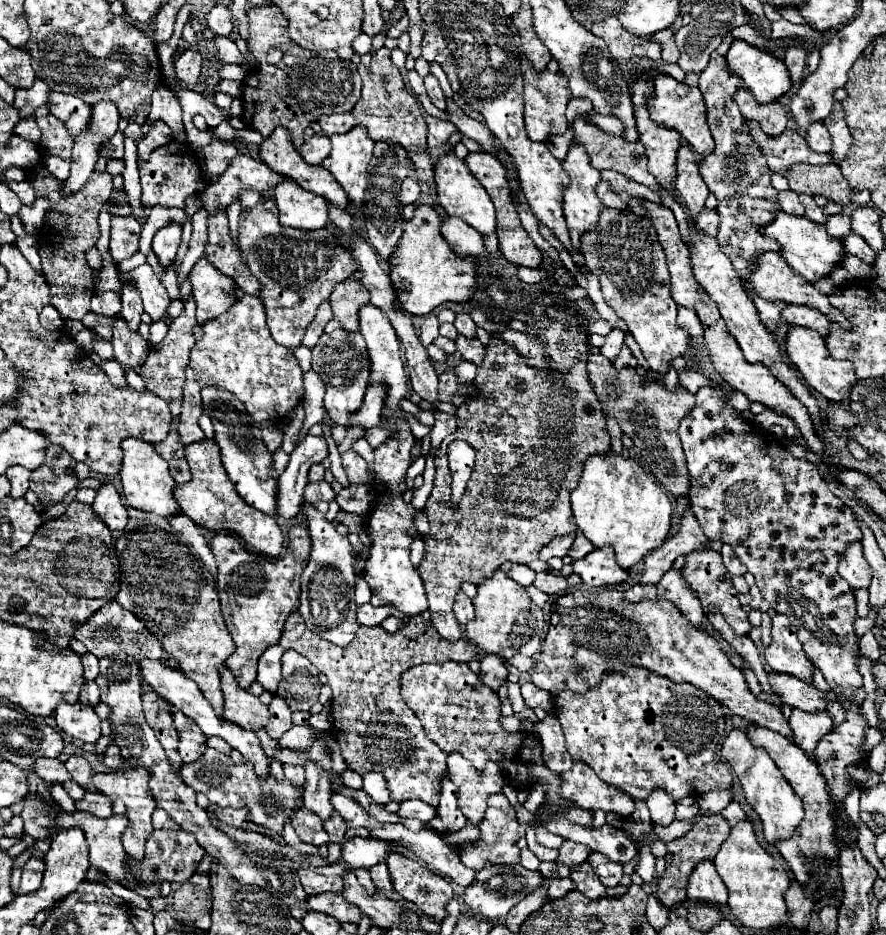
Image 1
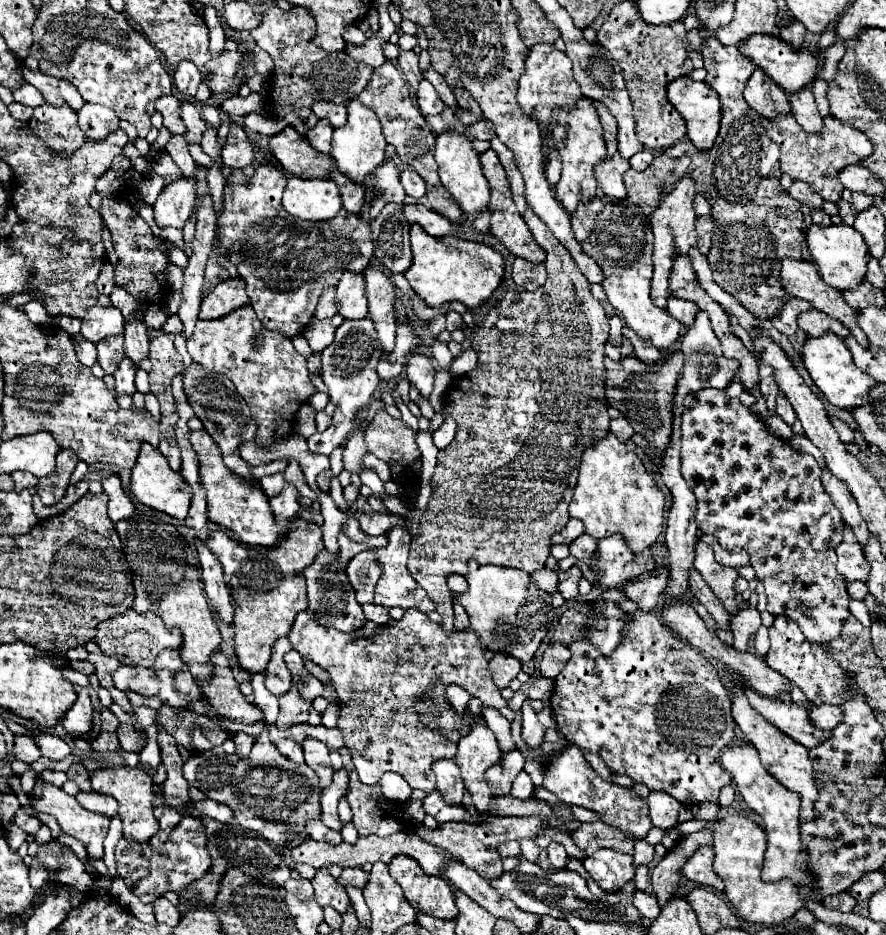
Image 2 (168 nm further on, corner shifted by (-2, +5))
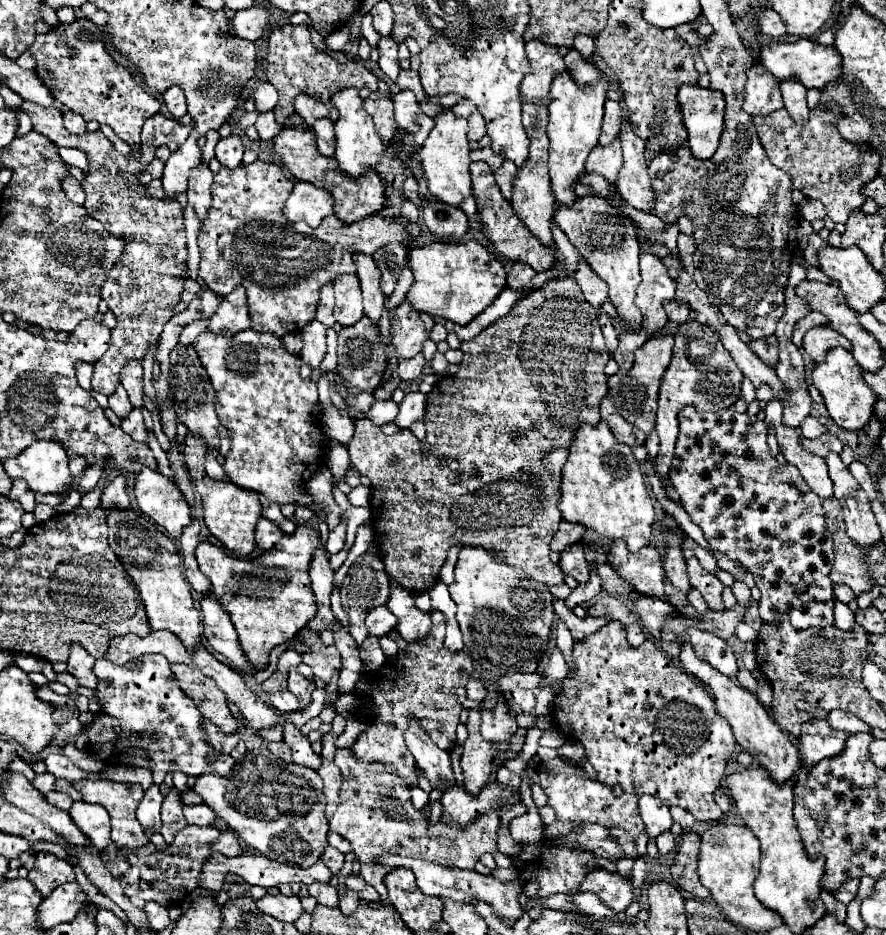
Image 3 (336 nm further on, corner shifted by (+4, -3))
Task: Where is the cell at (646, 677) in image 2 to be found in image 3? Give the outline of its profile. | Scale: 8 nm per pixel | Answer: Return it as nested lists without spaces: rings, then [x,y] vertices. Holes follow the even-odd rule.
[[[609,622],[603,628],[599,628],[597,632],[589,634],[585,640],[575,642],[573,644],[573,664],[575,664],[573,676],[567,676],[563,680],[561,692],[555,694],[555,700],[553,700],[553,720],[555,722],[553,724],[555,724],[555,728],[561,730],[561,734],[567,740],[577,740],[585,746],[587,760],[593,764],[593,768],[597,772],[597,780],[611,788],[619,786],[619,788],[623,788],[623,792],[629,792],[629,794],[659,796],[669,808],[679,806],[679,808],[691,812],[697,820],[717,820],[721,816],[721,808],[715,804],[713,792],[721,786],[727,760],[735,752],[735,738],[733,738],[729,722],[717,712],[717,706],[713,704],[713,696],[709,696],[709,690],[703,684],[697,684],[697,680],[693,680],[693,676],[689,676],[687,672],[681,672],[679,666],[673,666],[673,658],[667,656],[663,650],[659,650],[655,646],[655,642],[645,640],[645,644],[641,644],[641,648],[633,648],[625,636],[625,626],[617,624],[617,622]]]

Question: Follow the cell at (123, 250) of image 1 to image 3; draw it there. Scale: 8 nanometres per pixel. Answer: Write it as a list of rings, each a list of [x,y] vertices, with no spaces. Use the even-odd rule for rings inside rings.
[[[23,102],[21,110],[29,114],[33,122],[33,130],[49,136],[57,148],[63,146],[79,148],[91,158],[87,182],[83,182],[83,190],[87,194],[85,208],[89,216],[99,220],[109,234],[125,240],[125,250],[121,260],[107,272],[107,278],[101,286],[101,298],[107,302],[109,310],[117,316],[119,324],[111,332],[109,350],[105,352],[103,358],[99,358],[93,364],[95,372],[91,378],[93,388],[109,396],[115,392],[119,384],[119,370],[131,358],[141,360],[145,350],[159,340],[161,328],[173,316],[171,308],[179,302],[179,294],[183,292],[183,282],[179,280],[187,276],[185,274],[187,244],[185,244],[181,206],[177,200],[157,200],[147,196],[145,186],[137,180],[135,174],[153,160],[157,146],[169,142],[181,144],[185,136],[189,136],[193,122],[179,124],[175,118],[155,114],[143,125],[143,140],[141,140],[143,158],[131,160],[129,156],[119,154],[101,130],[85,132],[81,136],[67,132],[61,120],[61,110],[55,110],[51,106],[43,108],[33,102]]]

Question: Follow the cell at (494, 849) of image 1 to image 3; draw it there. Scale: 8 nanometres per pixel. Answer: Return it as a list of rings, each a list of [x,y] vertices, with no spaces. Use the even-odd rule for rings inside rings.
[[[339,748],[335,752],[335,764],[343,774],[341,784],[341,802],[329,826],[333,832],[341,834],[351,842],[355,856],[359,858],[361,876],[381,894],[383,878],[389,872],[387,868],[375,866],[375,858],[383,852],[393,852],[411,858],[423,858],[443,866],[457,866],[473,870],[475,862],[485,852],[497,852],[497,832],[501,828],[501,818],[495,810],[479,816],[473,824],[465,828],[457,828],[455,824],[447,824],[439,820],[437,824],[429,824],[421,812],[417,812],[411,804],[409,786],[387,768],[379,764],[365,766],[353,758],[351,748]]]

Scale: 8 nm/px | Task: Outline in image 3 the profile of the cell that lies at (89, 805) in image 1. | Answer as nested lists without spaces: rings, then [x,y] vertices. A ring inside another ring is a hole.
[[[84,801],[73,802],[69,814],[73,822],[89,836],[91,845],[103,850],[111,843],[111,821],[107,810],[99,804],[87,804]]]

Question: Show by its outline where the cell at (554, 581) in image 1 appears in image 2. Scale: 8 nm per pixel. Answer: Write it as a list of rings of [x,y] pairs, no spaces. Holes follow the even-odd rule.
[[[573,566],[571,570],[559,574],[559,592],[563,594],[565,600],[577,598],[577,588],[579,588],[581,578],[583,578],[583,572],[581,572],[579,566]]]

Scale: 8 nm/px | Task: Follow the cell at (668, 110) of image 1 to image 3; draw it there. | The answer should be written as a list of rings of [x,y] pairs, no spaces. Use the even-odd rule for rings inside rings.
[[[681,86],[677,92],[679,112],[689,132],[689,148],[695,158],[709,160],[723,130],[725,98],[717,90],[699,86]]]

